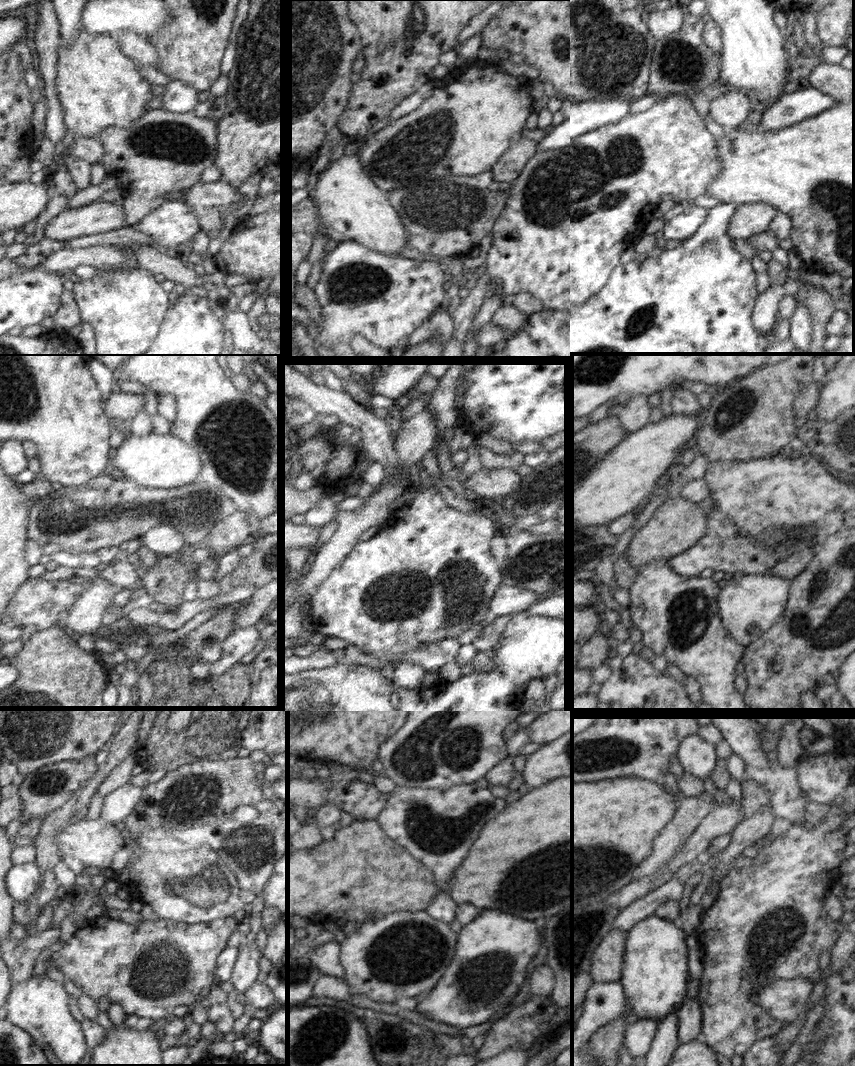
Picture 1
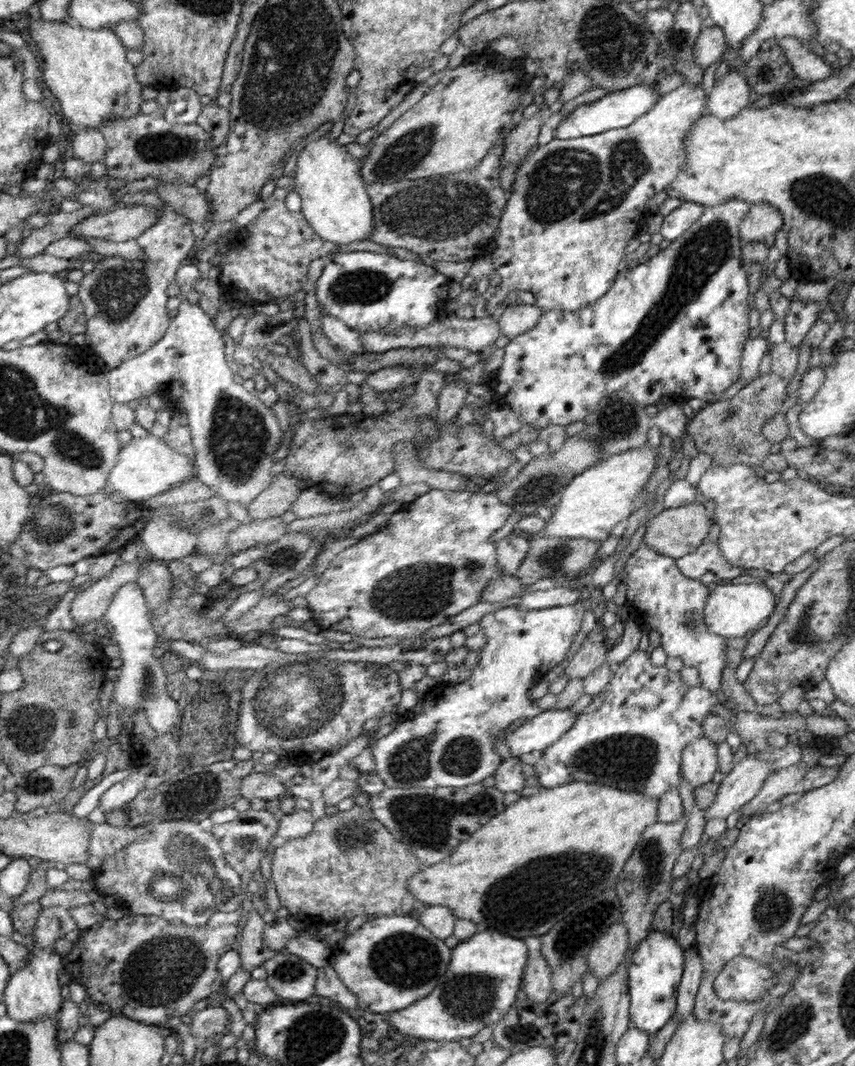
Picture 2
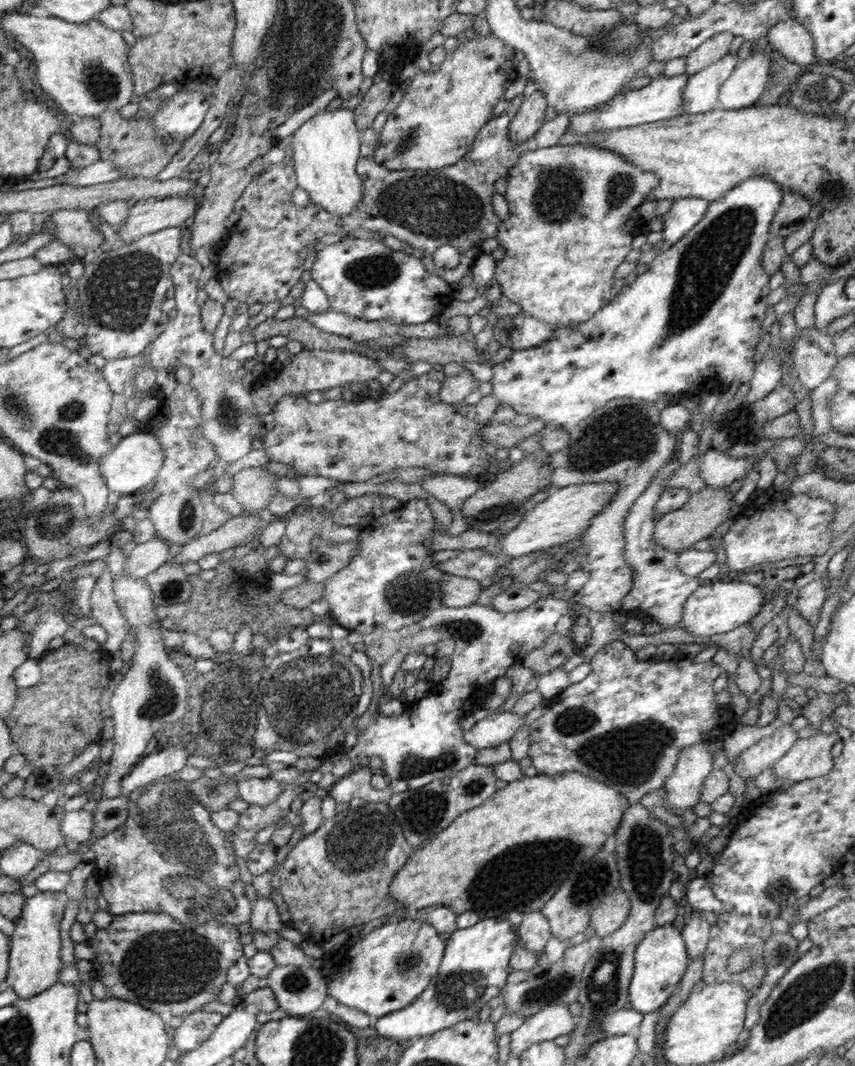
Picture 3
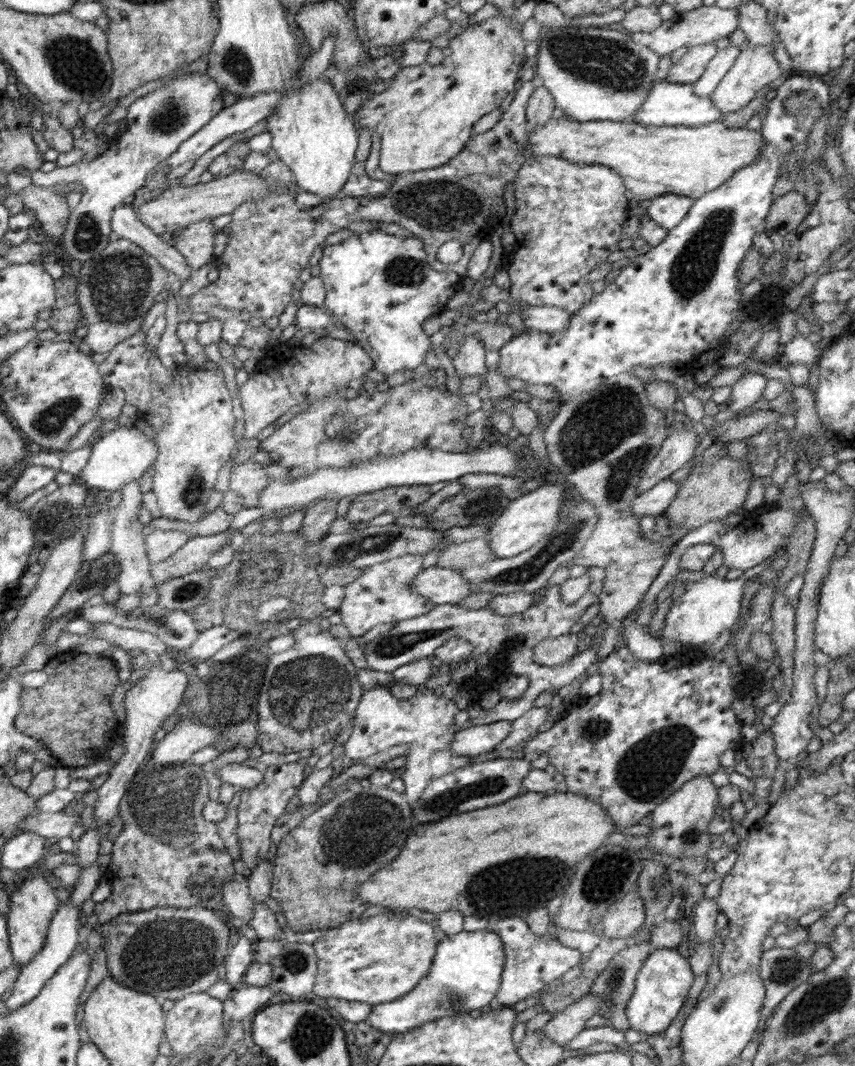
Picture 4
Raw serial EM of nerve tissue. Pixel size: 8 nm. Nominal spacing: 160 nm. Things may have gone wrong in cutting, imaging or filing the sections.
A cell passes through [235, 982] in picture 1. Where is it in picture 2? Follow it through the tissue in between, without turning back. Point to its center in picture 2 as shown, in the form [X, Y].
[254, 953]

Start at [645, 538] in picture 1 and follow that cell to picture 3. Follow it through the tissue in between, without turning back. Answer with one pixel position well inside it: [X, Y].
[680, 530]

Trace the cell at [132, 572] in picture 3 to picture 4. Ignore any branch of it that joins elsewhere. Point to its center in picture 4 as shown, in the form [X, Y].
[161, 545]

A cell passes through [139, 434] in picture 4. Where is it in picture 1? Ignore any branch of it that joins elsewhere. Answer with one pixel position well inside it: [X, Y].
[164, 462]

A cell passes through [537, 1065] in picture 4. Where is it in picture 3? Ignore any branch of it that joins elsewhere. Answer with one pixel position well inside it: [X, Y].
[541, 1063]

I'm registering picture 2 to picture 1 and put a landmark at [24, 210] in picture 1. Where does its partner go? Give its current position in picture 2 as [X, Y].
[35, 214]

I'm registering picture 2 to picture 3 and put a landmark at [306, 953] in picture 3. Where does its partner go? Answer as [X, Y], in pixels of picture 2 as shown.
[302, 938]

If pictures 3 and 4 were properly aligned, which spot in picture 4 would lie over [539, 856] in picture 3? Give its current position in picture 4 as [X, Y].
[549, 866]

